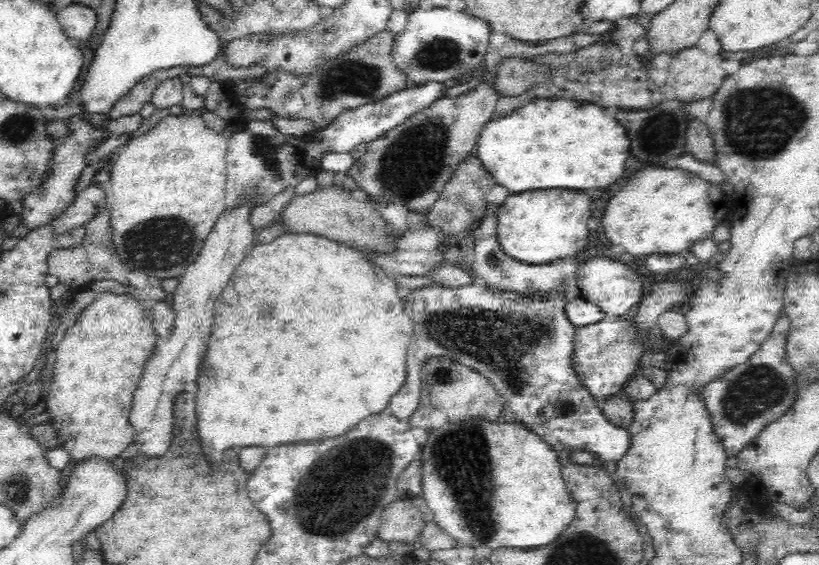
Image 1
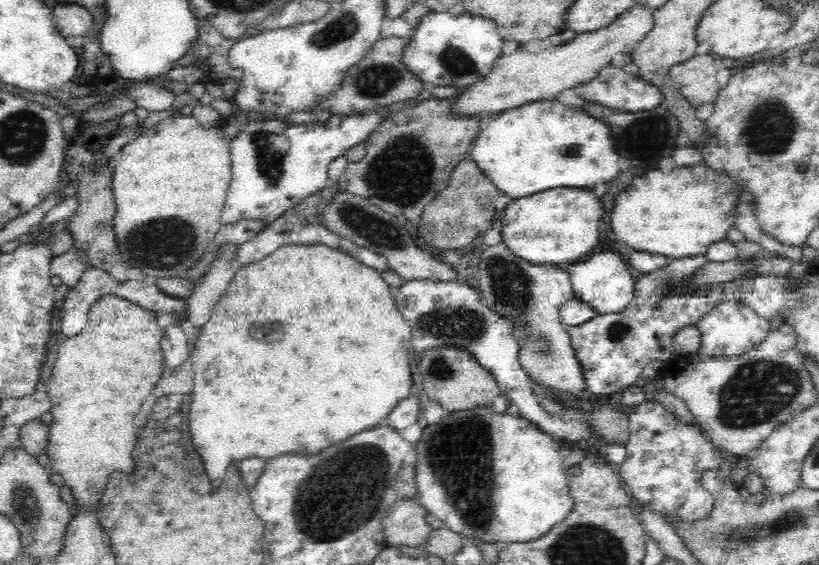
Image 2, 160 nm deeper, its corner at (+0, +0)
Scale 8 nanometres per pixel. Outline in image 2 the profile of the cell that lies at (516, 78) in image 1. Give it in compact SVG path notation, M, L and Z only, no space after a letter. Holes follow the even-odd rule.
M637 3L626 10L612 24L600 27L596 32L584 32L556 47L548 47L537 53L523 47L510 54L500 54L483 79L459 92L454 111L480 113L480 126L492 122L500 112L518 108L529 102L554 100L554 96L580 83L591 81L597 72L610 63L615 54L630 54L635 46L652 30L653 9Z

